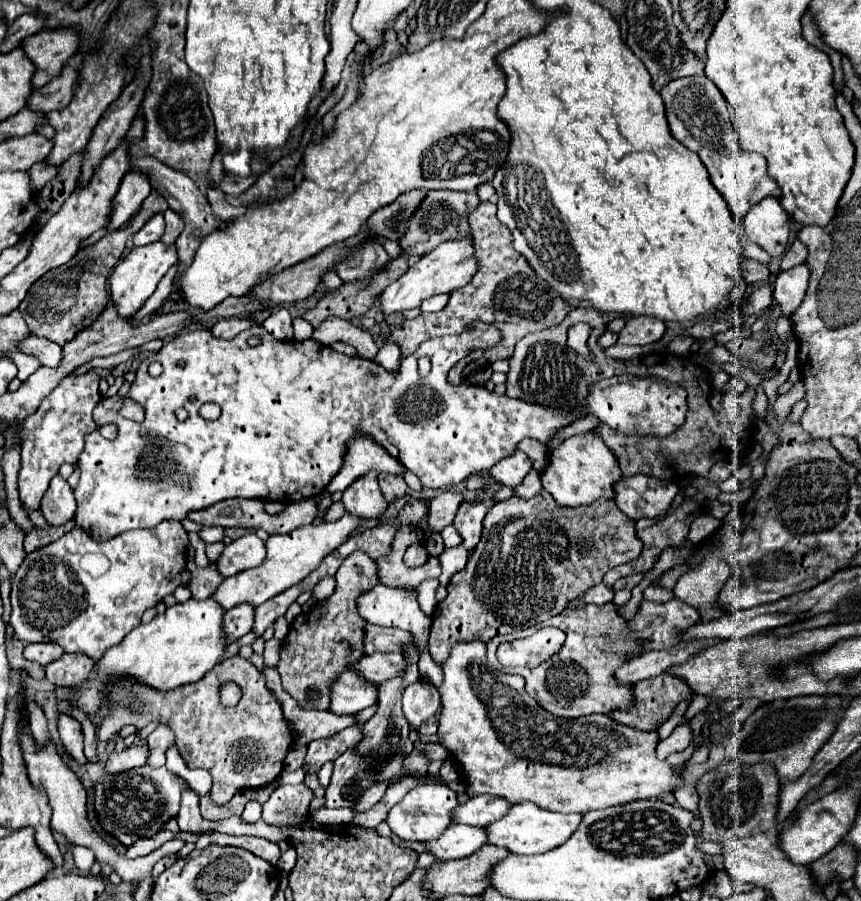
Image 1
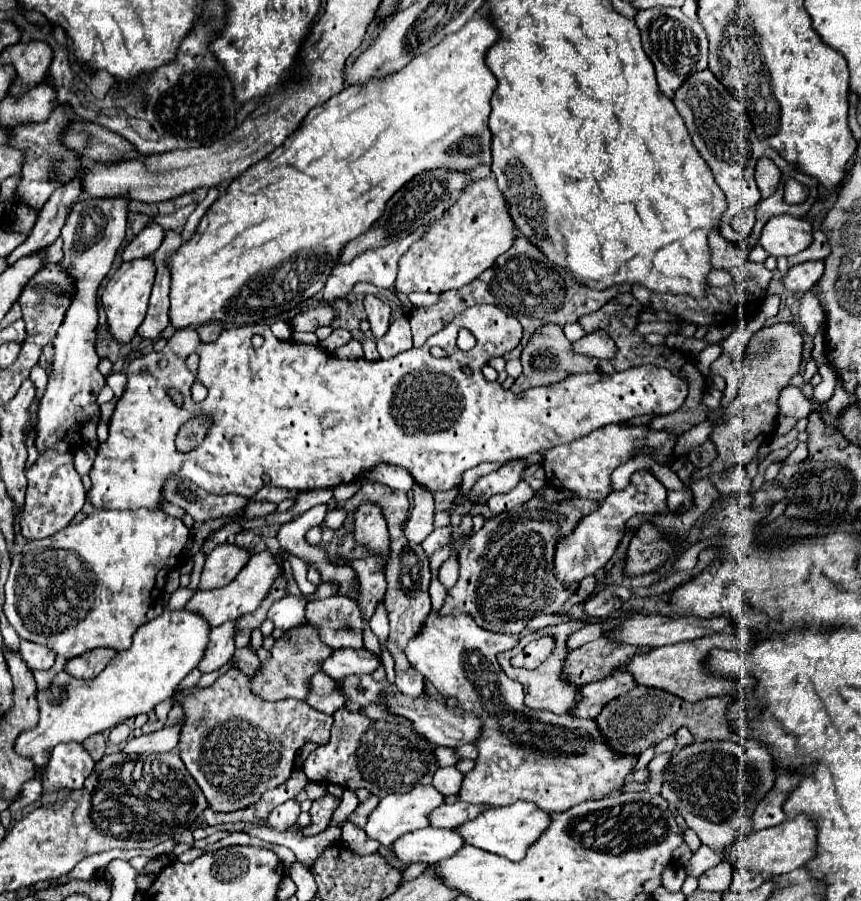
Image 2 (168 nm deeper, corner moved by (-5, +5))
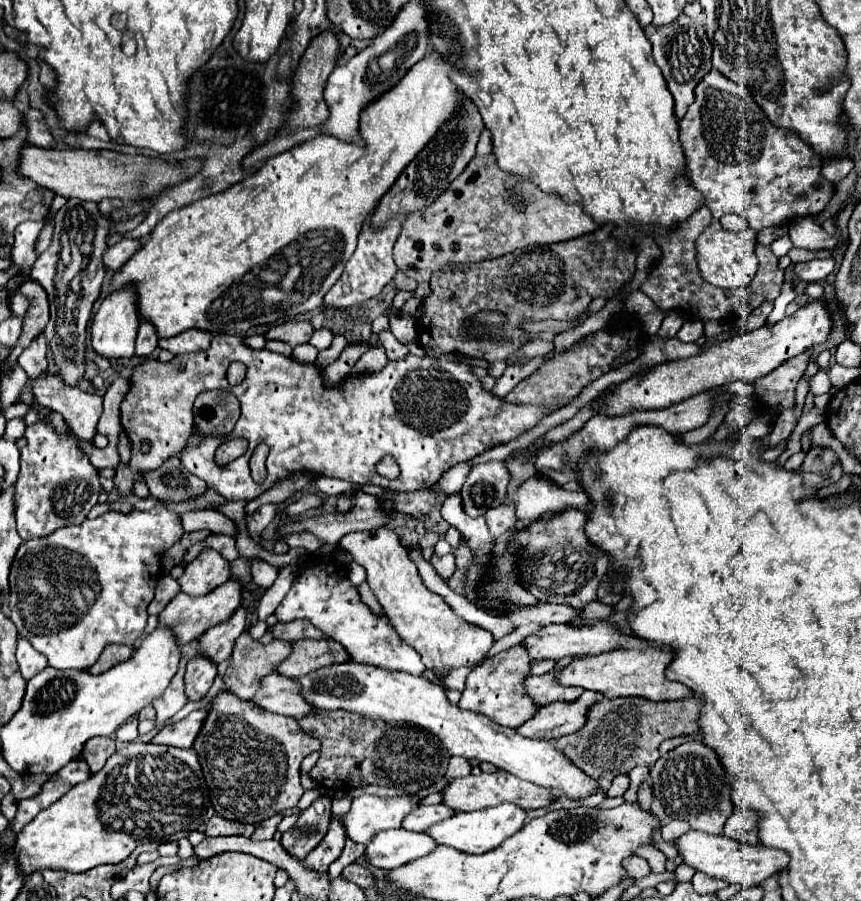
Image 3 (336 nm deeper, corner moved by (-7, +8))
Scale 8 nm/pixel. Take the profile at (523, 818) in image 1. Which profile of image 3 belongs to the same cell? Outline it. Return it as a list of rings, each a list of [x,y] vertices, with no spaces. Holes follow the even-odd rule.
[[[503,803],[501,807],[455,813],[453,817],[433,825],[425,833],[431,835],[439,845],[449,845],[449,847],[455,847],[455,849],[467,851],[467,853],[487,853],[487,851],[499,847],[505,839],[509,839],[509,835],[515,835],[517,831],[521,831],[525,821],[527,821],[525,809],[521,809],[513,803]]]

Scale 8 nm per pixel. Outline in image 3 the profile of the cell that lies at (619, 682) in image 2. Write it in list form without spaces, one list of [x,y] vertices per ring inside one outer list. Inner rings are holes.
[[[585,691],[579,699],[571,703],[549,703],[541,707],[541,711],[535,717],[517,727],[517,733],[531,739],[557,739],[561,735],[569,735],[583,727],[589,705],[601,699],[603,697],[597,695],[597,691]]]

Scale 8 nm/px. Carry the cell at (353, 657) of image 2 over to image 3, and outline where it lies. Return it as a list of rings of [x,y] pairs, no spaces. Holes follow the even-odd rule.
[[[301,639],[293,643],[293,653],[285,659],[285,663],[279,665],[281,675],[289,677],[301,677],[309,675],[321,667],[337,665],[349,661],[349,653],[345,647],[331,639]]]

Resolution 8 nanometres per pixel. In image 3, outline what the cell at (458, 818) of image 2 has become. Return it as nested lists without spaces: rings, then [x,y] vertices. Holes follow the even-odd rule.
[[[423,805],[417,807],[413,813],[409,813],[403,821],[403,827],[409,831],[427,831],[433,827],[433,823],[441,823],[449,817],[453,817],[455,811],[445,805]]]

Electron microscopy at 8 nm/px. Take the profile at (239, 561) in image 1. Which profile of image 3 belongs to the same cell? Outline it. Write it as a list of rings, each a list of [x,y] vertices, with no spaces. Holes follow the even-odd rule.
[[[203,549],[187,567],[179,585],[189,595],[207,595],[215,587],[229,581],[231,569],[229,561],[215,549]]]

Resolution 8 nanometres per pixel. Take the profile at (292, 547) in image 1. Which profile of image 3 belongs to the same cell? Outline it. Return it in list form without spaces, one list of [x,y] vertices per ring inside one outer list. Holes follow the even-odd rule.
[[[231,577],[227,583],[219,585],[215,591],[203,595],[203,597],[191,597],[185,593],[179,593],[171,599],[171,603],[159,613],[159,623],[161,625],[169,625],[175,629],[177,633],[177,641],[181,645],[189,645],[195,643],[197,639],[201,639],[201,635],[209,629],[215,627],[217,623],[225,623],[225,619],[229,619],[229,615],[233,615],[233,611],[241,605],[241,583]]]

